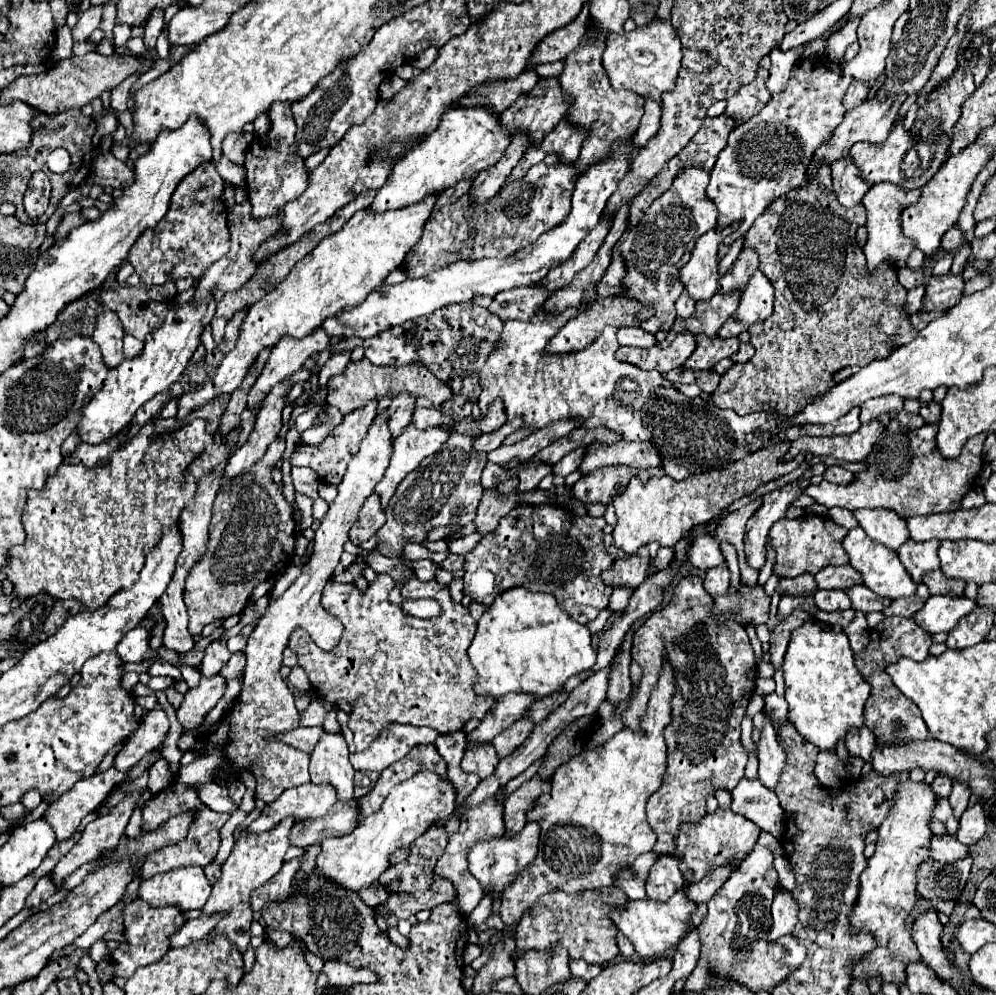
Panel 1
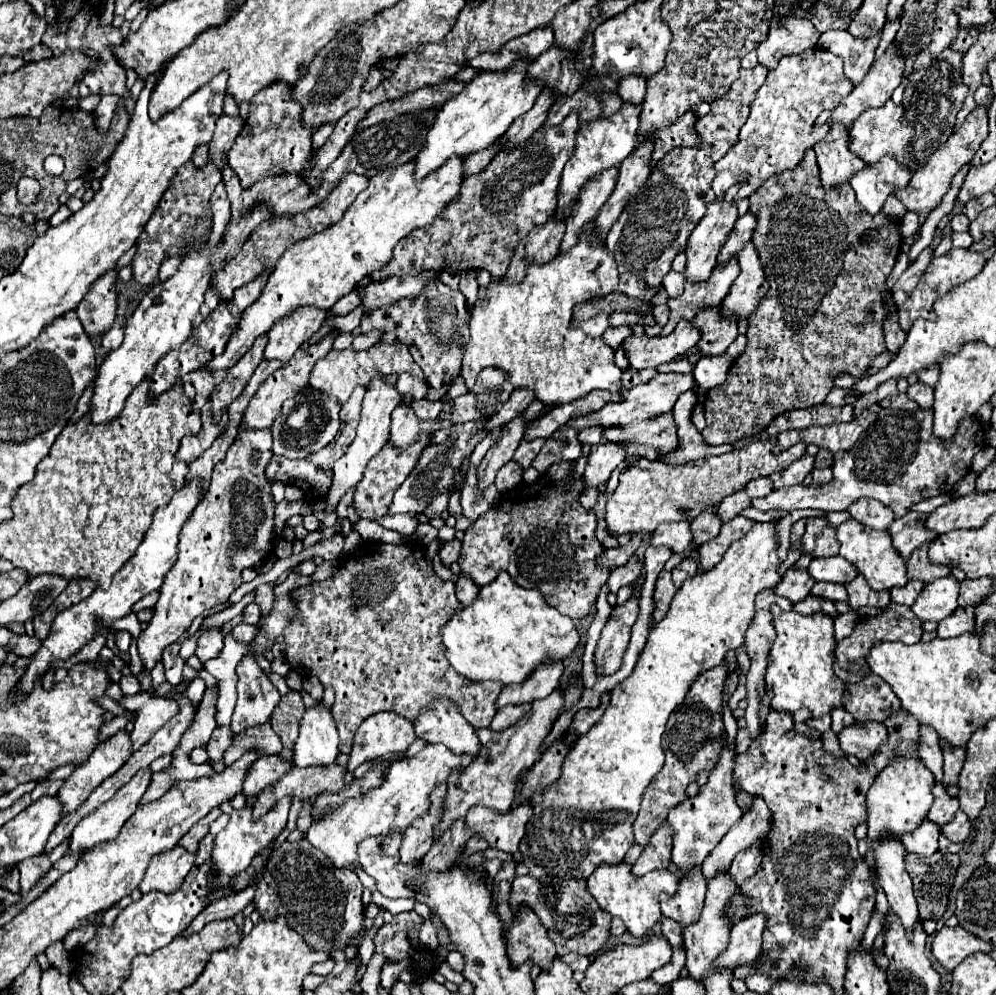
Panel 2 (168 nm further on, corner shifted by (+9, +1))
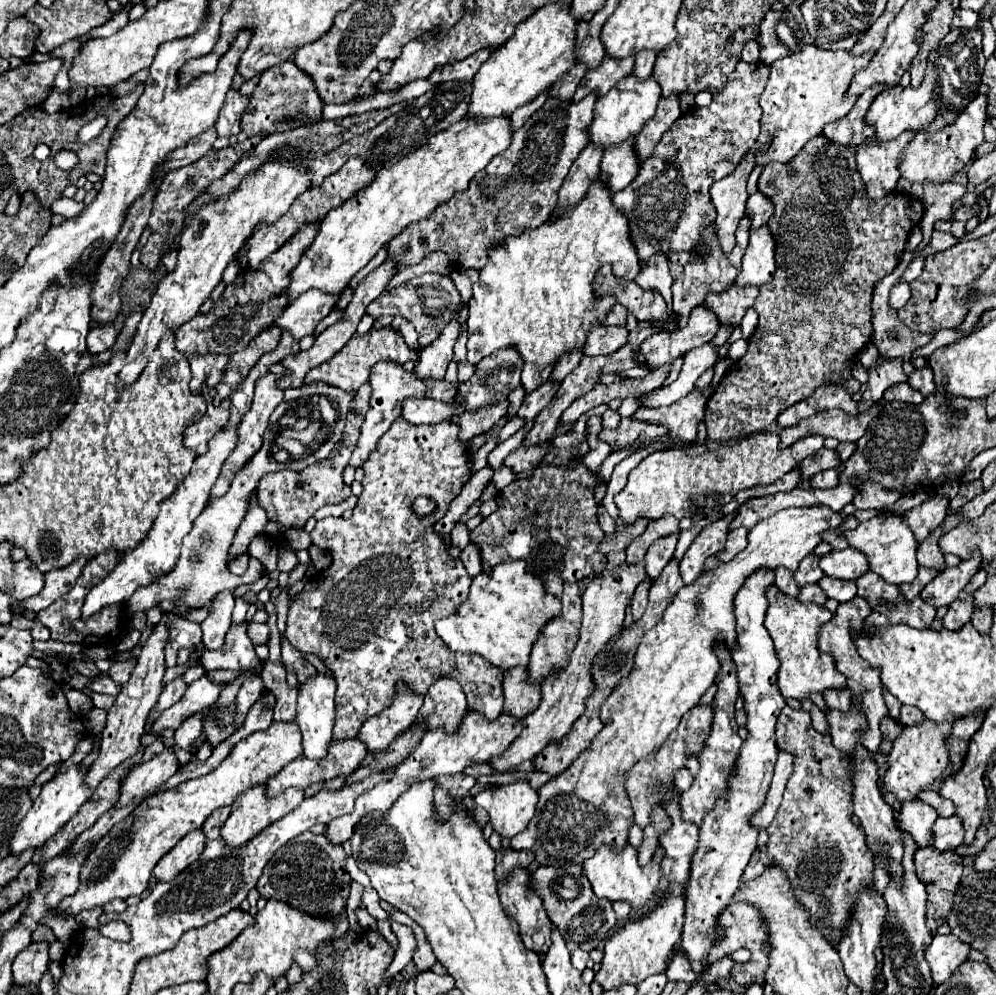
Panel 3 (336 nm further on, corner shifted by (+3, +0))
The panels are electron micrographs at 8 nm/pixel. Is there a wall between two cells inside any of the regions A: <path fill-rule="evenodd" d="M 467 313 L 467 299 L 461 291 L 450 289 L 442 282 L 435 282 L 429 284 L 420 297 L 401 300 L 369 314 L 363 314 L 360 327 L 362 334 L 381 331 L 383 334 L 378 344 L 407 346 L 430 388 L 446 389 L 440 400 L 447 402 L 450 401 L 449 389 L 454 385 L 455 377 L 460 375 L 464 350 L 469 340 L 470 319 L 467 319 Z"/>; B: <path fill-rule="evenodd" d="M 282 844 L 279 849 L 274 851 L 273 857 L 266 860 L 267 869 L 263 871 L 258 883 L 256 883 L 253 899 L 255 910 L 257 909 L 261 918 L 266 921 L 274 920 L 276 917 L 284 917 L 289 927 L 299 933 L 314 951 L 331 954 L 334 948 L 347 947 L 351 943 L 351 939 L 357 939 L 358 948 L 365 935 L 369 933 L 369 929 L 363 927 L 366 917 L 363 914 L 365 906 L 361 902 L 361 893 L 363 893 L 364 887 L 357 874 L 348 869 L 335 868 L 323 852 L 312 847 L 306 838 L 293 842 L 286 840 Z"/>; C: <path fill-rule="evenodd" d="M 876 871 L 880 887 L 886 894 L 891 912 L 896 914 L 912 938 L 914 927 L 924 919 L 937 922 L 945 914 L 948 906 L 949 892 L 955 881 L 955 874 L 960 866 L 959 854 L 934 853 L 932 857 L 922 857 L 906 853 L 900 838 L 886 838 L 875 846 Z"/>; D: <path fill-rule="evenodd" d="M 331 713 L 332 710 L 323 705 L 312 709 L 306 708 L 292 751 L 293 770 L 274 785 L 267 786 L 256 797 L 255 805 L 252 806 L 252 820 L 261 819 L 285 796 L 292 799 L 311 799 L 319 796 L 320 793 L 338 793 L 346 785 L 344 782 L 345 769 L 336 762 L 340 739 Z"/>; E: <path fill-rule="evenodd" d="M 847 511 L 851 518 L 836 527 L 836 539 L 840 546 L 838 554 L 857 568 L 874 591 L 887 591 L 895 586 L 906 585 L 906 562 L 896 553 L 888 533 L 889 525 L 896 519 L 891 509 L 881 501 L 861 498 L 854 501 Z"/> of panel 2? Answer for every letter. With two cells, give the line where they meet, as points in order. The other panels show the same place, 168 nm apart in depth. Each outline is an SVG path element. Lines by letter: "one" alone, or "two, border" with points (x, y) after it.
A: one
B: one
C: two, border (906, 853), (903, 857), (904, 868), (911, 879), (918, 915), (921, 920)
D: two, border (336, 762), (306, 767), (294, 766)
E: two, border (851, 518), (873, 529), (887, 531)

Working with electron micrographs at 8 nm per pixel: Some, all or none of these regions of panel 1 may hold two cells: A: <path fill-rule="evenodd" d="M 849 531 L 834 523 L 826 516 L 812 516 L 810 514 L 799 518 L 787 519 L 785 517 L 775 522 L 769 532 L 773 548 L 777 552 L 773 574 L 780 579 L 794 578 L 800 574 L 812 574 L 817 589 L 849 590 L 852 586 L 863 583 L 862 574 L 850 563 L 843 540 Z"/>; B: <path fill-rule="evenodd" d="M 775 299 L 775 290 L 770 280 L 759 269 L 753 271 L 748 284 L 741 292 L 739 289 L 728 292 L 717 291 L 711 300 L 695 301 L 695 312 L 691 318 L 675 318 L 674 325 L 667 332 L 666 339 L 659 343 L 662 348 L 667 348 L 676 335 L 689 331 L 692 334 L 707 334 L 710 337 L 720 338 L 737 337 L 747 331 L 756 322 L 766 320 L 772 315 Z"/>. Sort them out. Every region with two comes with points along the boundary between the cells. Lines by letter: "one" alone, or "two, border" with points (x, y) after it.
A: two, border (849, 563), (843, 565), (824, 565), (814, 575)
B: two, border (742, 292), (737, 307), (718, 329), (717, 335)

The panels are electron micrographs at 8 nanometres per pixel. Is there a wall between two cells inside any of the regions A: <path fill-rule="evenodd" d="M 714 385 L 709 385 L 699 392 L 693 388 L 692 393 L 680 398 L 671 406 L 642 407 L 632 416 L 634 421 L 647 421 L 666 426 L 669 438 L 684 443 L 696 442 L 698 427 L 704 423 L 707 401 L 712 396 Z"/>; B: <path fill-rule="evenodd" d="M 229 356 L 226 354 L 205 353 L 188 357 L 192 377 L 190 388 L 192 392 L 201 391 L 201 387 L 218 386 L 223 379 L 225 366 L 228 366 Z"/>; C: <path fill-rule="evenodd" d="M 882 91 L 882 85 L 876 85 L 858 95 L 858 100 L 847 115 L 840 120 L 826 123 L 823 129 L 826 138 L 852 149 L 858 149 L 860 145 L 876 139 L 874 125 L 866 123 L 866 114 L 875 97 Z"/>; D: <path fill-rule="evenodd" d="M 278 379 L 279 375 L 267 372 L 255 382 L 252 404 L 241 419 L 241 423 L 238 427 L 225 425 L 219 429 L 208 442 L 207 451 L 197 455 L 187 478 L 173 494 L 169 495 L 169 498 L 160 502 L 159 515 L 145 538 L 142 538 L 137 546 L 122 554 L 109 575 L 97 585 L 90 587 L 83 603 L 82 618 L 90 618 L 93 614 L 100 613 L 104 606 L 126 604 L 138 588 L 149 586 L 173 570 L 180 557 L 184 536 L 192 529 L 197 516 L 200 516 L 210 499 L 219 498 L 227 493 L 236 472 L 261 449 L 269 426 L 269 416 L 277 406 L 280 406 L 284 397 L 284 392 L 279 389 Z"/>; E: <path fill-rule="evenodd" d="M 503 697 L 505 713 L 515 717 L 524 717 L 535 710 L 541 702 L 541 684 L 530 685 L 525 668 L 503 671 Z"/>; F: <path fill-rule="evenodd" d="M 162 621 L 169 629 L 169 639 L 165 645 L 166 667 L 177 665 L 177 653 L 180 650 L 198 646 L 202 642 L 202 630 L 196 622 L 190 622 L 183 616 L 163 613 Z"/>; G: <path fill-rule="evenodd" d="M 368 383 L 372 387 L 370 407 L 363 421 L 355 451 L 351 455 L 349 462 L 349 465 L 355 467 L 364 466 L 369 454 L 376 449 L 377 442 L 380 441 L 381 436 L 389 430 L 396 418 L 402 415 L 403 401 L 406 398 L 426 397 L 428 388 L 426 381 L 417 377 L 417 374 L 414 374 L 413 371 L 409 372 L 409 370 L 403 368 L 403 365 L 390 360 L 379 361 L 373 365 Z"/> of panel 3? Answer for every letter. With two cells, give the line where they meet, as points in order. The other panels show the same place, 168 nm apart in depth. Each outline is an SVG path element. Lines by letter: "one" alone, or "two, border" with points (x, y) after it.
A: one
B: one
C: one
D: two, border (238, 427), (236, 445), (222, 463), (219, 475), (210, 490), (210, 498)
E: one
F: one
G: one

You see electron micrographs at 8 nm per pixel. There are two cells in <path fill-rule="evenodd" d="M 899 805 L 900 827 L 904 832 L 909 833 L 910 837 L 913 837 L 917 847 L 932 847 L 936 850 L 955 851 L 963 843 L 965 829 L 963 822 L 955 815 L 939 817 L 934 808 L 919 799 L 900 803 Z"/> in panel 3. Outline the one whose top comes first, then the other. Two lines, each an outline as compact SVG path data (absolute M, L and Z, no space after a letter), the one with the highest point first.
M919 799L899 805L901 829L913 837L917 847L932 847L933 823L940 818L935 809Z
M955 815L937 818L932 827L932 848L955 851L963 843L965 829L963 822Z

